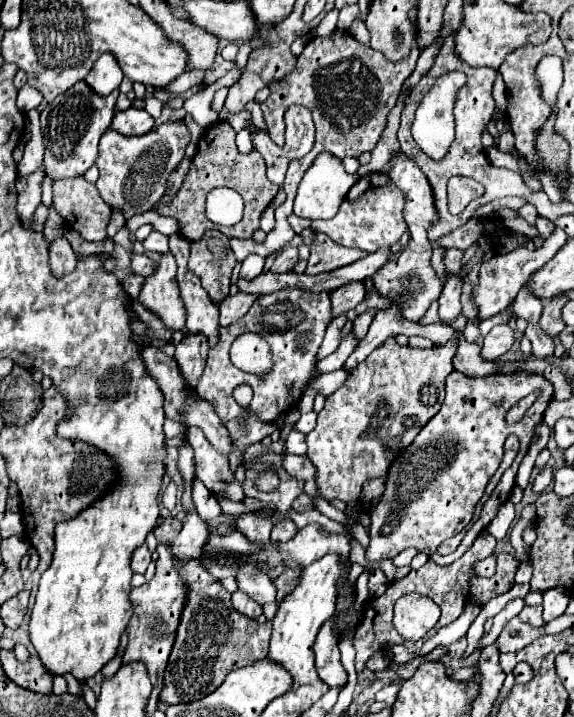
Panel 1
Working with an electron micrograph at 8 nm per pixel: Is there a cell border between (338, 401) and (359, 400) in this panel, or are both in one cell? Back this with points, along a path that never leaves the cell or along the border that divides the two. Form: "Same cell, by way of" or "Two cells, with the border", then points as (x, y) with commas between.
Same cell, by way of (348, 397)

